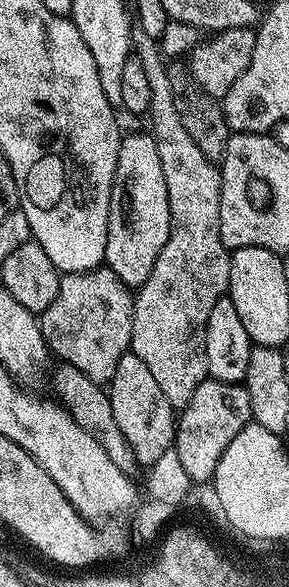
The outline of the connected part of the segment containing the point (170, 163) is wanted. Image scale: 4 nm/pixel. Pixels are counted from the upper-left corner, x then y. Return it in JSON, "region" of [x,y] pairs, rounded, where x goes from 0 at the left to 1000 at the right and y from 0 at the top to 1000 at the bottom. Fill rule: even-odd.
{"region":[[[481,44],[457,49],[457,87],[484,102],[491,118],[519,140],[519,177],[505,193],[533,242],[547,249],[547,269],[561,276],[561,303],[574,303],[574,337],[588,344],[588,405],[574,405],[578,433],[554,438],[554,448],[519,460],[519,474],[484,486],[457,513],[457,589],[453,600],[478,603],[491,617],[519,630],[519,639],[547,649],[561,671],[574,671],[574,685],[602,698],[630,697],[671,664],[702,647],[723,646],[713,624],[713,549],[727,542],[727,528],[740,528],[740,514],[779,503],[796,480],[792,422],[761,404],[761,339],[768,337],[768,310],[758,284],[685,256],[671,235],[644,228],[644,215],[630,215],[630,201],[616,201],[616,186],[602,181],[602,160],[588,153],[581,109],[567,90],[547,80],[547,68],[505,58]]]}

